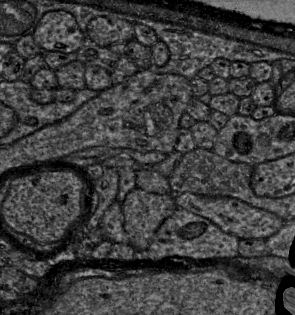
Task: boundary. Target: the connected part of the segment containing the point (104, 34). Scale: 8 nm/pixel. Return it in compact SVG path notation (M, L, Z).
M94 18L86 27L86 38L86 42L100 48L107 48L114 44L126 44L134 38L133 28L124 20Z

